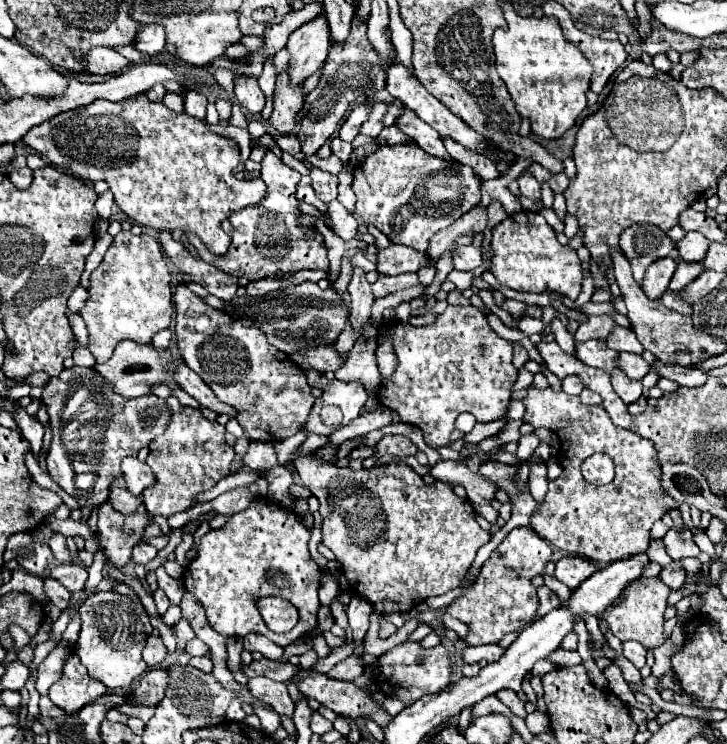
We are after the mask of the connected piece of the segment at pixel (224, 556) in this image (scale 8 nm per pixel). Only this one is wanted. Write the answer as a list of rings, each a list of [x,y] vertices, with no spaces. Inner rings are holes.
[[[252,500],[250,506],[238,514],[232,514],[226,524],[220,530],[210,530],[206,536],[202,536],[200,546],[198,546],[198,558],[190,562],[184,574],[184,586],[188,592],[192,592],[204,606],[206,616],[210,626],[222,634],[222,636],[248,636],[252,632],[264,634],[270,640],[274,640],[278,646],[286,648],[288,644],[296,642],[302,636],[308,636],[316,624],[318,624],[318,586],[320,586],[320,568],[312,560],[308,552],[308,540],[310,540],[310,530],[304,528],[294,512],[286,512],[280,504],[272,500]],[[264,596],[280,596],[290,600],[298,612],[300,612],[300,622],[286,634],[276,634],[264,626],[264,620],[258,610],[258,600]]]

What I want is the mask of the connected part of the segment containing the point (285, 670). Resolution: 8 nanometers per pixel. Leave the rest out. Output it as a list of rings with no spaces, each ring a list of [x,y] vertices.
[[[268,658],[252,660],[248,666],[242,662],[240,666],[242,666],[242,672],[244,672],[246,678],[264,676],[264,678],[270,678],[270,680],[276,680],[276,682],[288,682],[300,670],[300,666],[292,666],[290,662],[278,664],[278,662],[268,660]]]

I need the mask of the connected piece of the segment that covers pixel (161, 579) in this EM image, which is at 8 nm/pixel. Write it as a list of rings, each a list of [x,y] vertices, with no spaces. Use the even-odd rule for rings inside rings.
[[[162,566],[156,570],[156,576],[158,576],[158,586],[164,590],[164,594],[168,596],[168,600],[170,600],[172,604],[180,606],[180,600],[182,600],[182,594],[184,594],[182,584],[180,584],[178,580],[170,578],[170,576],[164,572]]]

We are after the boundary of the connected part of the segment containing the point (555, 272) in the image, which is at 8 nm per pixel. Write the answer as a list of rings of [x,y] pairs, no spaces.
[[[518,212],[508,216],[500,226],[492,232],[492,248],[494,260],[490,272],[498,278],[500,284],[512,290],[540,292],[554,290],[558,294],[576,300],[582,290],[582,268],[578,256],[562,246],[556,240],[556,232],[546,224],[546,220],[538,212]]]

